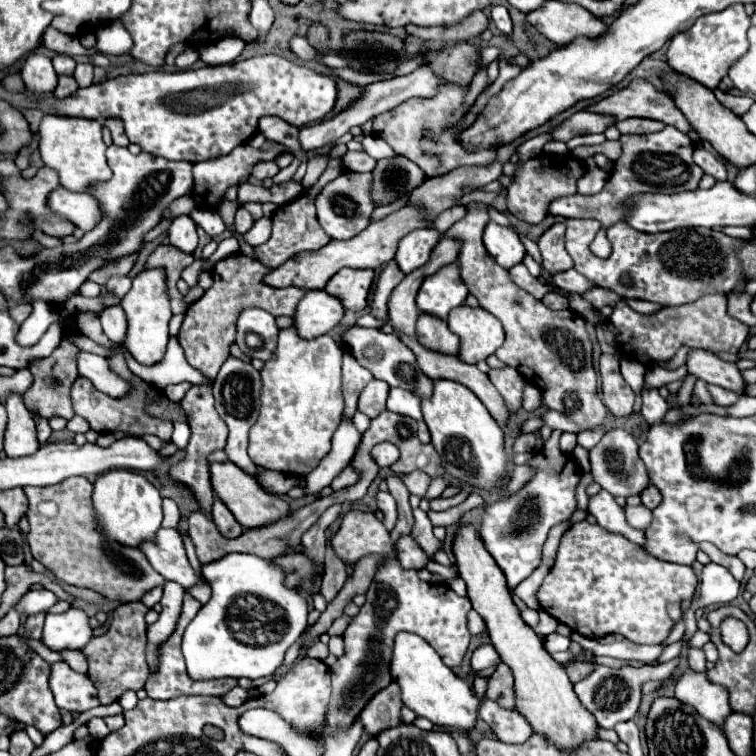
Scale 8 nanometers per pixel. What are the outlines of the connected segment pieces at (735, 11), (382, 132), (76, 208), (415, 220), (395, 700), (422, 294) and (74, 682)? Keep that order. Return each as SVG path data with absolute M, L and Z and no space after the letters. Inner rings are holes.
M728 6L722 12L706 14L696 20L688 32L680 32L670 40L668 46L668 64L684 74L694 78L696 82L704 84L710 90L716 90L720 80L728 76L728 70L734 62L738 62L748 52L748 38L746 32L750 28L750 18L744 12L744 6Z
M448 84L440 96L434 96L432 100L420 100L412 98L400 106L396 106L390 112L384 112L374 118L374 134L382 140L386 140L398 154L406 156L414 164L418 164L426 176L440 176L446 172L452 172L452 168L460 166L486 166L494 160L496 150L480 150L480 152L466 152L458 138L454 138L454 132L458 130L460 122L446 128L448 116L462 106L464 96L468 88L460 88L458 84Z
M56 188L52 196L48 198L48 204L56 214L74 220L82 232L92 230L102 220L100 202L92 194L80 194L80 192L68 192L64 188Z
M404 206L398 212L388 214L386 218L372 222L364 232L360 232L358 236L354 236L352 240L330 240L330 244L326 244L324 248L316 250L316 252L302 252L300 256L294 256L292 260L284 262L280 268L276 268L274 272L264 276L264 284L272 286L272 288L288 288L288 286L296 286L296 288L304 288L304 290L324 290L326 282L340 270L340 268L380 268L384 264L388 264L394 258L396 246L400 242L400 238L404 238L408 232L416 230L416 228L428 228L432 226L426 218L426 214L416 208L416 206Z
M392 682L388 688L380 690L368 704L368 708L364 708L360 720L364 730L376 738L380 732L388 730L388 728L396 728L402 722L402 710L404 702L400 696L400 686L396 682Z
M446 264L422 282L416 304L422 312L434 314L444 320L452 308L464 304L466 296L468 288L464 286L458 264Z
M66 662L52 664L50 688L54 692L58 708L64 708L68 712L82 714L90 708L100 706L92 680L88 680L86 674L74 672Z

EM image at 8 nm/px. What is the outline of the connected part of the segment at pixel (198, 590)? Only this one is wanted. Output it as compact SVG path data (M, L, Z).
M207 584L193 586L187 592L196 598L201 604L205 604L211 598L211 588Z

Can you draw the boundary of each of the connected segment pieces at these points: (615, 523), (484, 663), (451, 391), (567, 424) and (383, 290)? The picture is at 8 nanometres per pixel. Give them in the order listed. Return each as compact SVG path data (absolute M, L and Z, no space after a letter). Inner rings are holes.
M602 490L600 494L596 496L590 496L588 500L588 510L594 510L594 518L596 522L610 530L610 532L616 532L616 534L622 534L626 536L628 540L632 540L634 544L638 546L644 546L646 544L646 534L644 530L638 530L638 528L632 528L626 518L624 518L624 510L614 502L614 496L608 494L606 490Z
M492 644L478 646L478 650L472 656L472 670L474 672L480 672L480 670L490 668L492 664L498 664L498 654L496 654L494 646Z
M434 380L432 396L422 398L424 422L430 428L432 444L436 446L446 472L462 486L496 490L506 478L504 430L492 420L478 396L466 386L452 380Z
M548 410L548 412L546 412L542 418L546 420L546 426L550 426L550 428L554 428L554 430L562 430L562 432L574 432L574 434L578 434L578 432L580 432L578 424L574 424L572 420L568 420L568 418L566 418L562 412Z
M392 260L380 274L380 280L378 280L378 286L374 290L374 298L372 298L372 314L376 318L386 318L386 304L388 304L388 298L392 294L392 290L402 282L404 274L396 268L396 262Z

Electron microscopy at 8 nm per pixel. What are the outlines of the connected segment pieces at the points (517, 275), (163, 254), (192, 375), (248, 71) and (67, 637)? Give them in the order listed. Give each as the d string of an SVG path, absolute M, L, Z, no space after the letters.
M516 264L516 268L510 268L508 272L510 272L512 282L514 282L516 286L520 286L522 290L526 290L528 294L532 294L532 296L538 298L538 300L540 300L544 294L552 292L550 284L540 284L534 276L530 276L530 272L528 272L528 268L526 268L524 264Z
M158 246L146 262L146 268L164 268L166 270L166 286L168 286L168 296L170 296L170 304L172 304L172 314L180 314L180 308L184 308L182 294L176 290L176 282L180 280L180 272L186 266L190 266L192 262L194 262L194 258L190 254L176 252L176 248L172 248L172 246Z
M170 338L168 352L166 352L164 360L158 362L156 366L142 366L125 349L121 348L121 351L130 372L134 376L138 376L140 380L146 380L150 386L156 386L158 390L164 390L166 386L178 384L178 382L204 384L204 376L200 374L200 370L196 370L188 364L188 360L186 360L176 338Z
M268 54L254 56L244 62L234 62L226 66L204 66L200 70L180 70L180 72L146 72L118 76L88 88L78 88L76 94L56 100L54 96L44 96L42 104L66 116L80 116L90 120L120 118L124 122L126 136L130 142L138 144L142 152L162 156L166 160L186 160L186 162L206 162L224 154L230 154L238 144L248 142L252 134L258 132L258 120L262 116L284 118L292 126L306 126L324 120L332 112L338 98L338 86L334 76L318 74L306 66L300 66L284 56Z
M70 608L64 614L46 614L42 644L54 652L60 650L78 650L92 638L92 628L88 624L88 616Z

